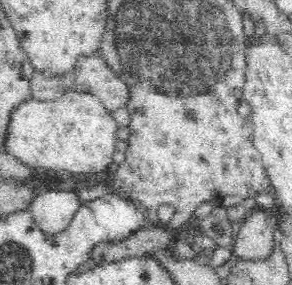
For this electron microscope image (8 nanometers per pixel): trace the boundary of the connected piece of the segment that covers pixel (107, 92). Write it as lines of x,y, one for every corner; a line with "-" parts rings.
99,52
77,57
71,73
75,75
71,90
99,96
111,112
124,107
129,99
128,85
107,65

